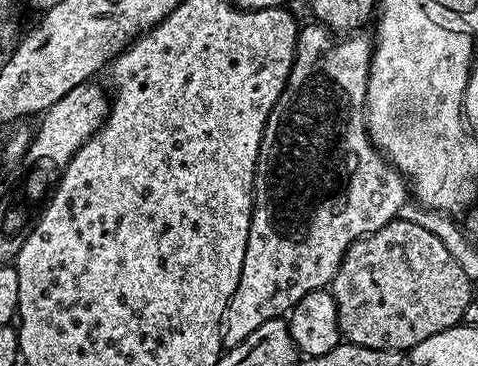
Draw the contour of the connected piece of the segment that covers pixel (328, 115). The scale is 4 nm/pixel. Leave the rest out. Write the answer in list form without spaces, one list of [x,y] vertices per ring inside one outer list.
[[[311,23],[305,28],[303,25],[296,33],[296,57],[292,63],[288,81],[278,98],[278,102],[272,107],[272,113],[268,115],[268,121],[264,127],[264,137],[260,143],[260,153],[256,163],[256,187],[252,202],[250,234],[246,242],[246,258],[242,262],[242,274],[238,278],[238,286],[228,303],[222,325],[222,344],[225,349],[238,346],[238,342],[242,342],[242,338],[254,334],[254,330],[258,330],[258,326],[262,326],[262,322],[275,320],[291,312],[293,306],[306,294],[319,288],[327,289],[350,245],[367,236],[369,232],[376,232],[382,226],[389,224],[391,220],[397,219],[401,215],[400,207],[407,200],[410,200],[410,189],[404,177],[401,176],[400,171],[392,167],[381,156],[376,145],[369,140],[364,123],[364,99],[368,85],[368,71],[372,61],[373,41],[369,37],[367,40],[366,37],[360,36],[364,34],[348,34],[343,38],[337,38],[323,24]]]

